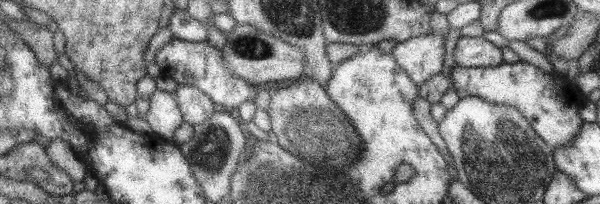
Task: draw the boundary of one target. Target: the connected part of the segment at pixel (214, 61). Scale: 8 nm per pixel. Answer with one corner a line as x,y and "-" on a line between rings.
173,38
155,54
154,61
161,68
163,75
173,78
178,85
199,89
211,98
218,109
234,112
243,102
253,101
259,91
257,84
245,82
245,78
229,74
225,62
221,60
221,52
205,42
184,42

